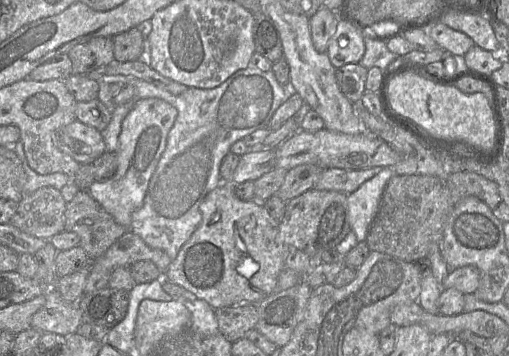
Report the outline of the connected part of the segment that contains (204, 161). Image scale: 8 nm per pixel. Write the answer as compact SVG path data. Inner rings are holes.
M250 66L238 70L217 87L210 89L189 87L179 95L174 95L134 76L106 74L98 80L98 83L98 100L112 110L111 121L101 133L106 144L106 151L117 152L117 156L122 122L137 100L159 98L171 104L178 111L174 124L168 133L166 148L149 181L143 205L133 213L130 227L149 247L164 251L171 260L176 258L181 247L201 224L200 204L210 191L222 183L220 166L223 158L230 152L231 145L258 129L267 128L271 117L278 107L296 93L291 84L281 85L272 70L261 71L256 67ZM114 83L132 85L135 88L133 98L125 104L115 105L114 97L110 93L110 85Z

